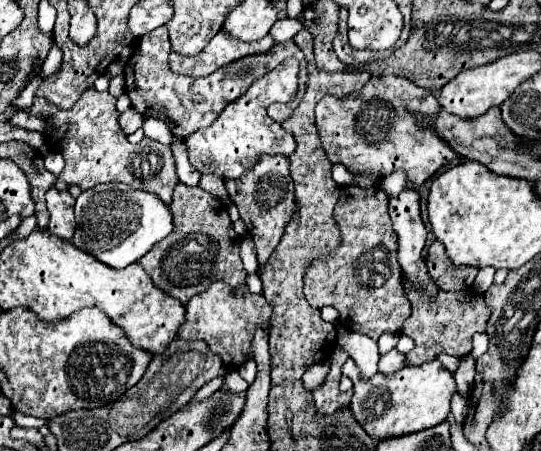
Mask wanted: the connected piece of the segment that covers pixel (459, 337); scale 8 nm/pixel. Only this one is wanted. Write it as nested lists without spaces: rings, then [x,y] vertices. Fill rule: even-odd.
[[[412,291],[408,295],[408,299],[412,303],[412,315],[404,321],[402,333],[406,333],[408,337],[412,337],[416,341],[416,347],[410,353],[406,353],[408,365],[418,367],[418,365],[438,357],[440,353],[464,357],[472,351],[472,335],[476,331],[484,331],[486,321],[490,317],[490,311],[486,309],[482,295],[478,295],[476,303],[472,303],[472,295],[474,293],[470,293],[470,291],[462,291],[462,293],[440,291],[438,301],[428,301],[422,293],[416,293],[416,291]]]

